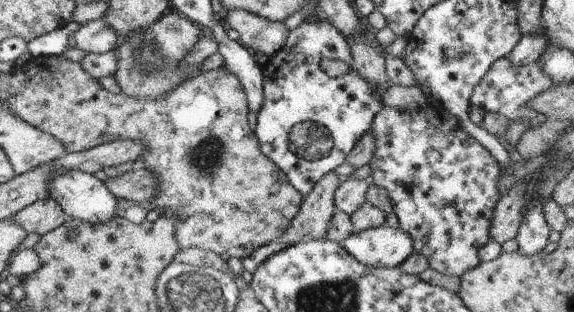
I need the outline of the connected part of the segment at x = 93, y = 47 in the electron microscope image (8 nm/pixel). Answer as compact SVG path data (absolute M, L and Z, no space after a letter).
M103 17L85 22L76 32L72 33L72 38L78 50L98 54L112 51L119 41L116 32L104 22Z

